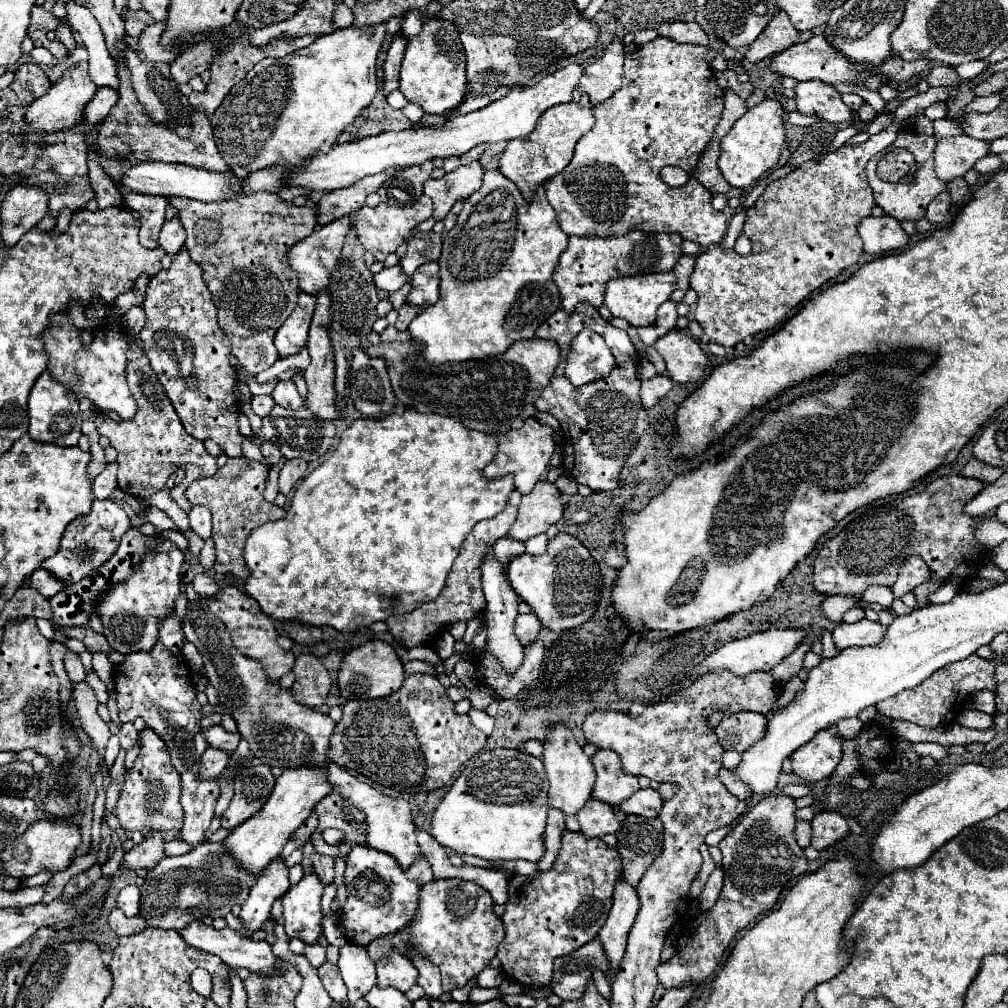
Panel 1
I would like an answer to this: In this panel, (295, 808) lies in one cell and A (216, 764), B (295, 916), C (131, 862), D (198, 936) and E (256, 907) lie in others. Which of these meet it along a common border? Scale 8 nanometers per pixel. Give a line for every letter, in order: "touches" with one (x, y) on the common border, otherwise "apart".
A: apart
B: apart
C: apart
D: apart
E: touches (266, 865)

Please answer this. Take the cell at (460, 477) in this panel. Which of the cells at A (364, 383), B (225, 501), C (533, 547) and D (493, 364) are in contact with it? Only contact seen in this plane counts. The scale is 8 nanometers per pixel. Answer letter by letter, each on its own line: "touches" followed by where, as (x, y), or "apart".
A: touches (373, 416)
B: touches (248, 535)
C: apart
D: touches (452, 417)

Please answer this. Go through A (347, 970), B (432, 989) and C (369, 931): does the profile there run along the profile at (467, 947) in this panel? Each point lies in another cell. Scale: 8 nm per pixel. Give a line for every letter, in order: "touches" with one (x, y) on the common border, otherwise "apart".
A: touches (369, 956)
B: touches (432, 964)
C: touches (410, 919)

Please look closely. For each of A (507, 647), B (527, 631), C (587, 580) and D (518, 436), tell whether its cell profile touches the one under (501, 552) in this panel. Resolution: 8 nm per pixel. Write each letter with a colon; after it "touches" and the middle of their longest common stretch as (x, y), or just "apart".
A: touches (498, 562)
B: apart
C: touches (512, 559)
D: apart

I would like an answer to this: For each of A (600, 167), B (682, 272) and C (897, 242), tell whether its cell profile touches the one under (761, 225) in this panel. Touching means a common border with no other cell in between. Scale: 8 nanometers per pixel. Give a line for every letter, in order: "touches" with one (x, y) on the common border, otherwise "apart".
A: touches (711, 245)
B: touches (692, 272)
C: touches (859, 234)

